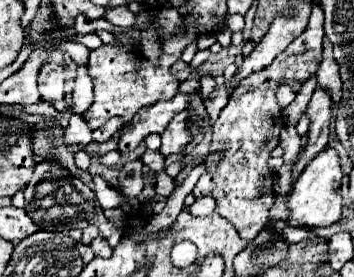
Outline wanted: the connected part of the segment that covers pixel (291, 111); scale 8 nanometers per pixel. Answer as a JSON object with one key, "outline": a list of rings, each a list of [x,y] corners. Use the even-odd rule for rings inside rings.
{"outline":[[[313,75],[302,84],[300,91],[296,94],[294,101],[283,110],[283,118],[287,125],[295,126],[304,114],[307,104],[317,86],[316,75]]]}

